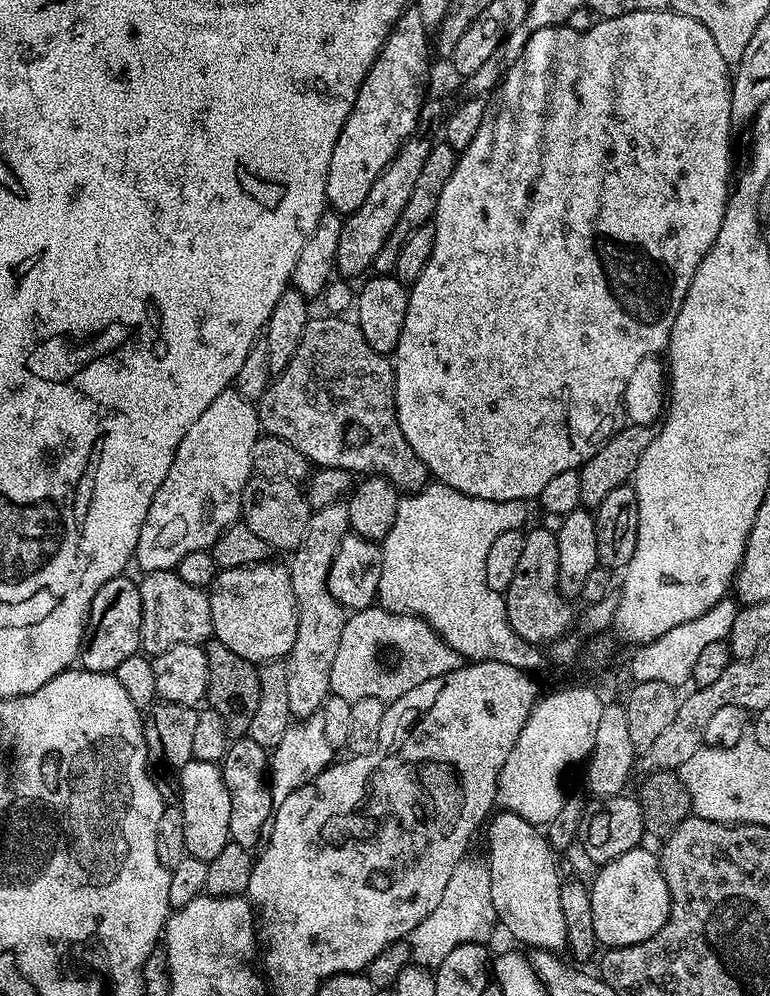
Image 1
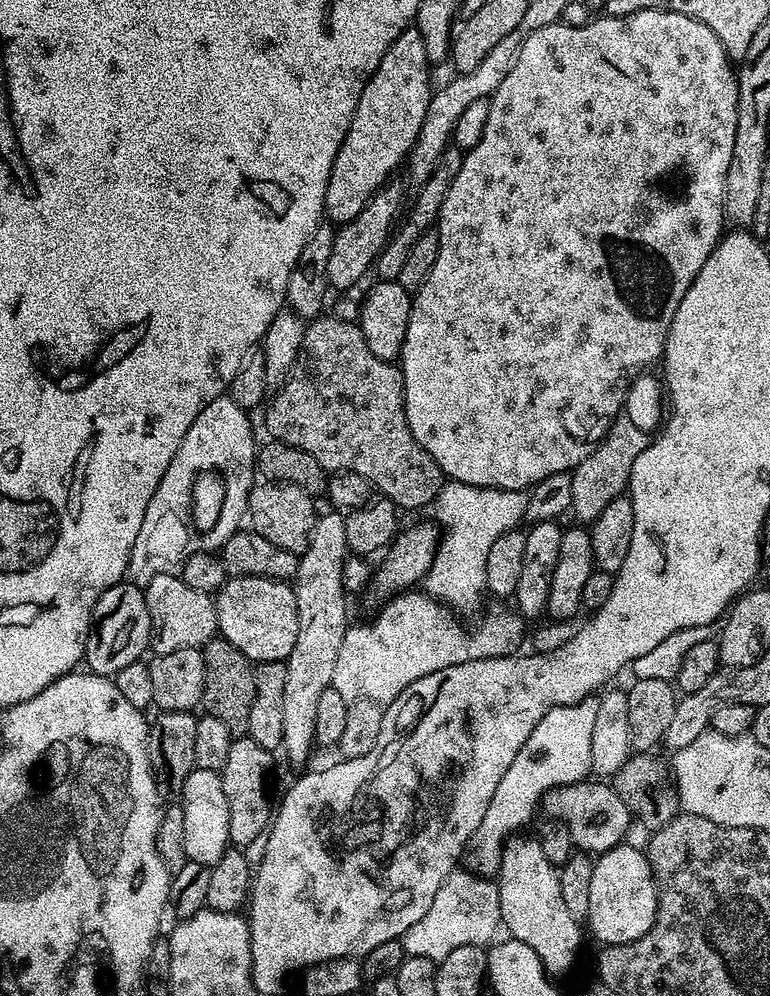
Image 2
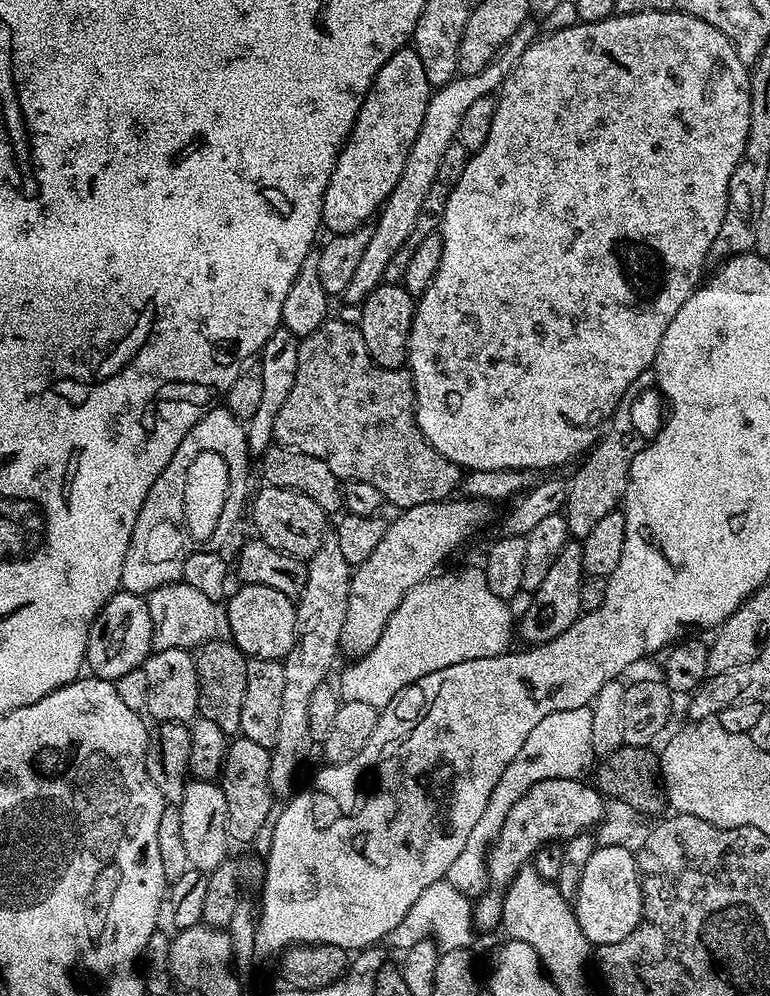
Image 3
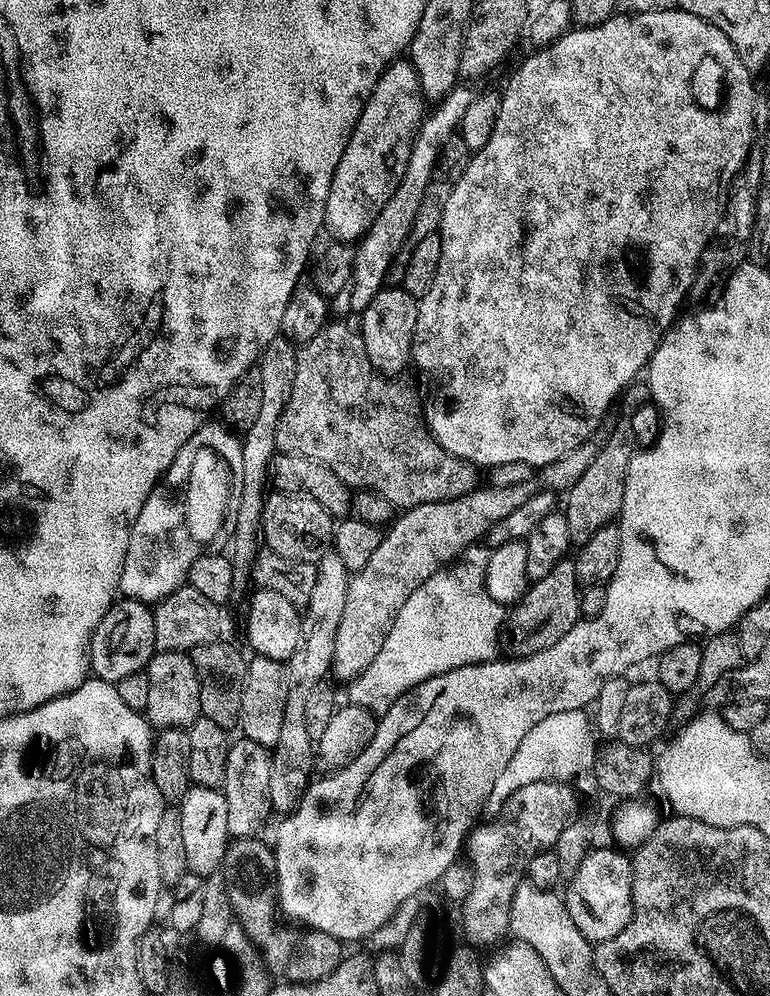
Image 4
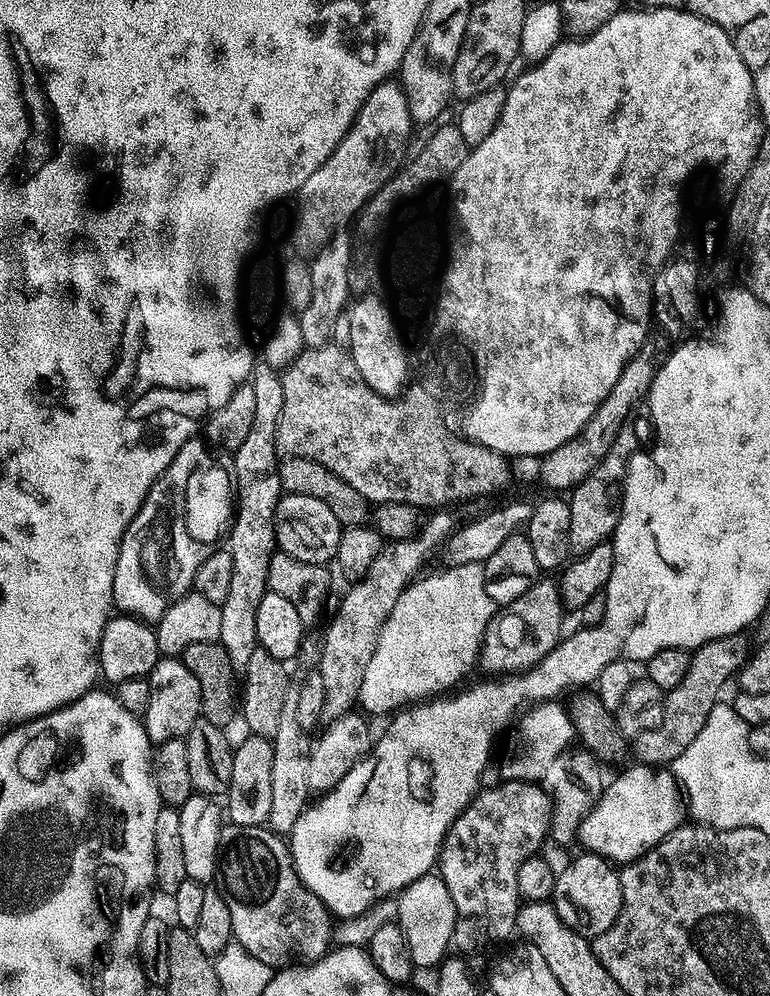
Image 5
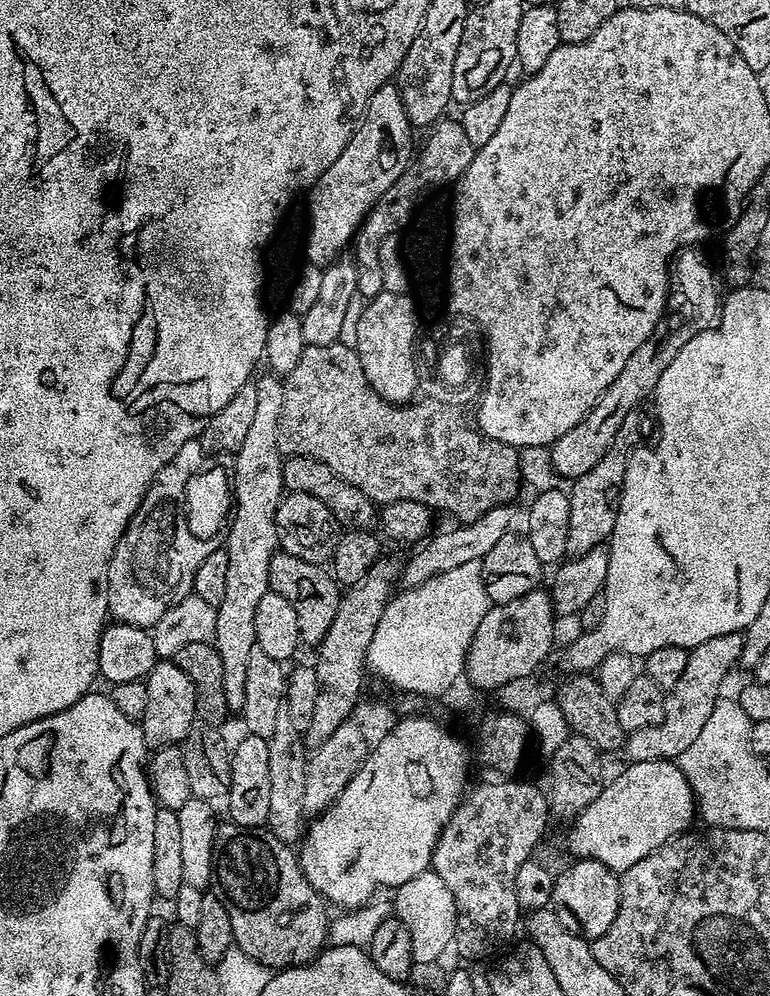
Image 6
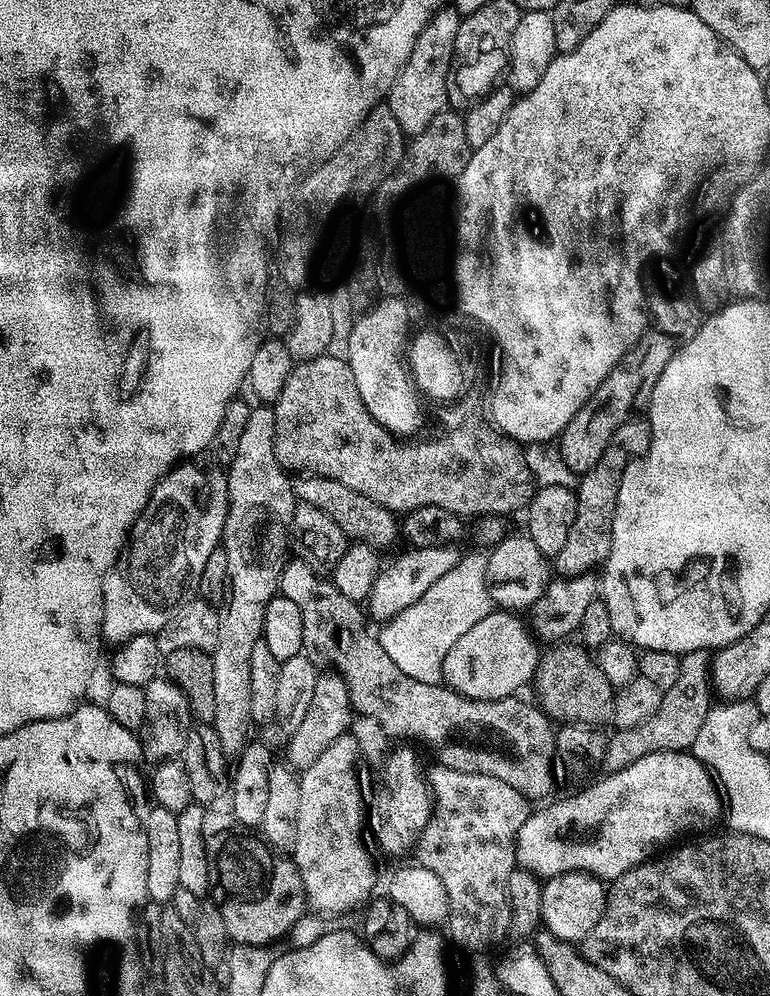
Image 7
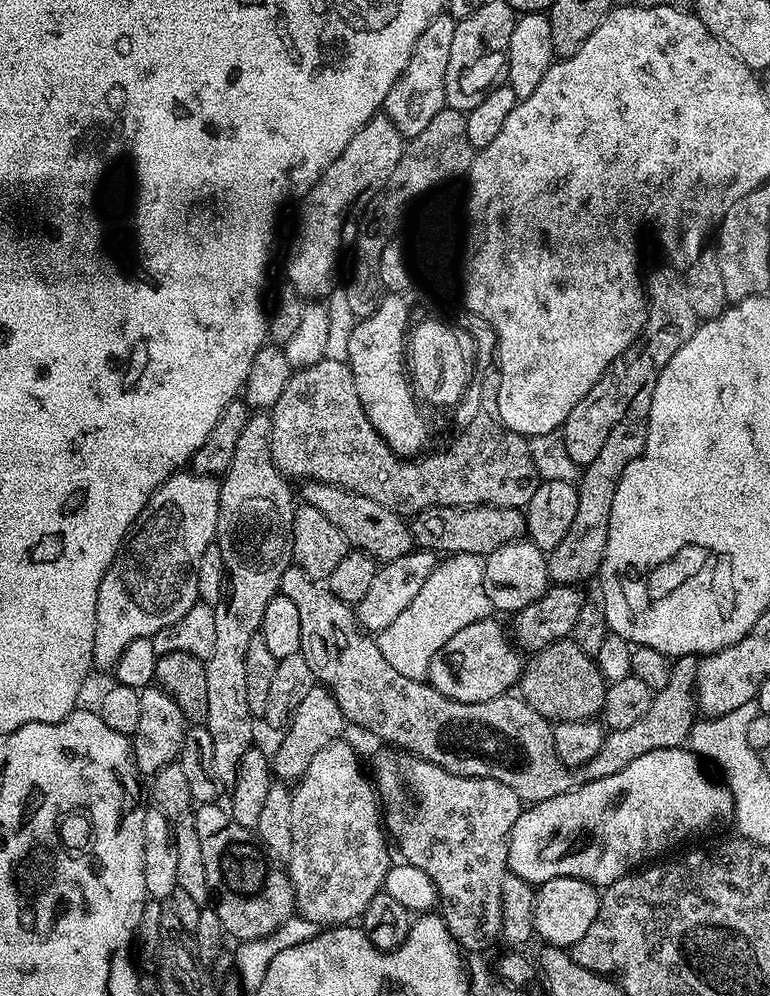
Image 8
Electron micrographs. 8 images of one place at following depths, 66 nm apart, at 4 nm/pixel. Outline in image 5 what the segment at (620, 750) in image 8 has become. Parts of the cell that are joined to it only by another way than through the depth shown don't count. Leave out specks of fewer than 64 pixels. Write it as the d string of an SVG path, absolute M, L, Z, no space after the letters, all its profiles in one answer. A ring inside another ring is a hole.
M736 636L714 638L701 648L695 649L692 652L690 670L686 674L686 678L682 678L682 682L678 682L678 686L674 686L674 690L670 690L664 697L662 726L658 726L658 730L648 730L646 734L642 734L635 740L634 756L637 756L635 759L645 766L670 766L674 762L674 758L678 758L678 754L682 754L682 750L686 750L686 746L690 746L690 742L694 742L694 738L698 736L698 730L702 730L702 726L706 724L710 710L721 699L720 691L723 690L724 683L731 676L733 679L739 673L749 655L749 649L744 649L743 642Z

